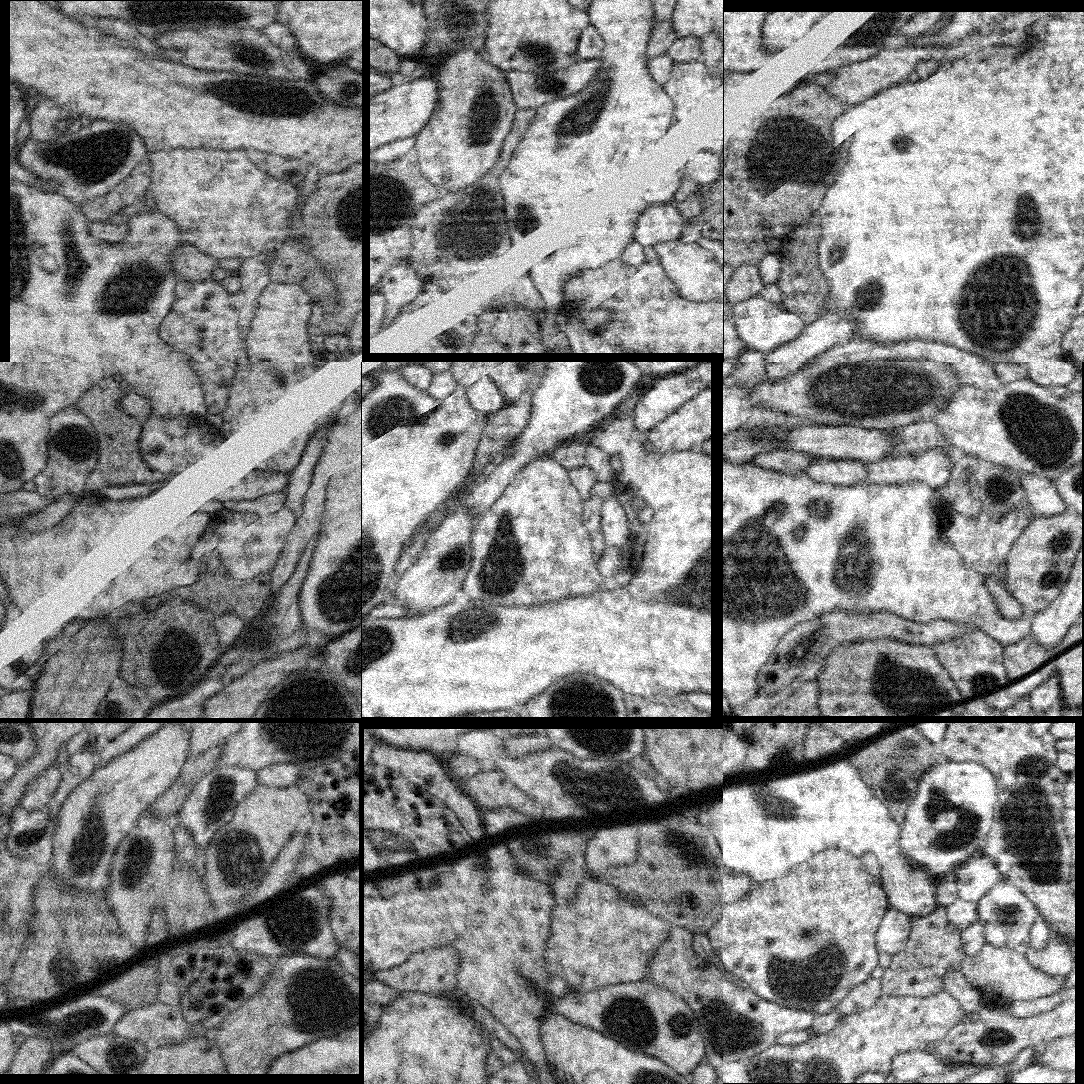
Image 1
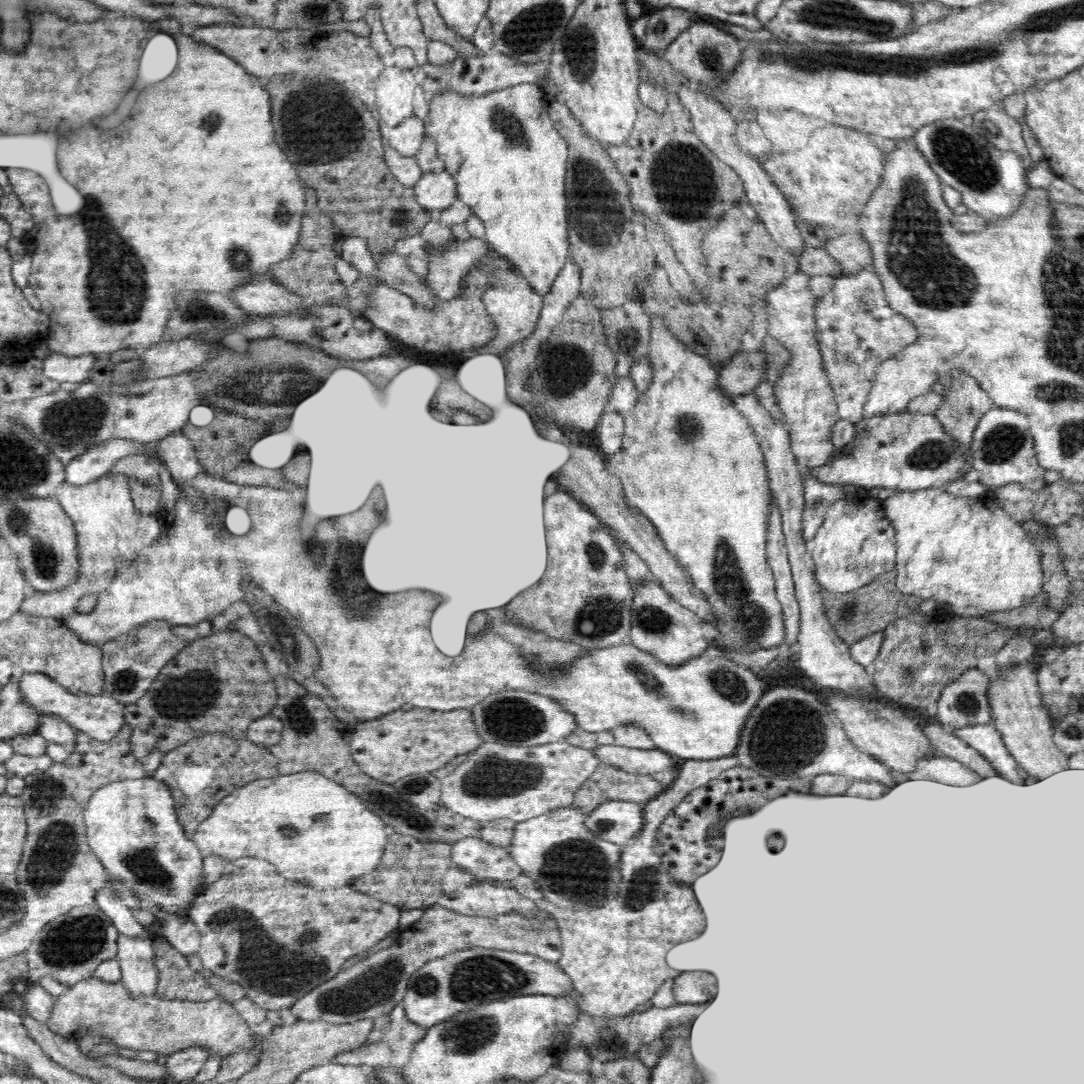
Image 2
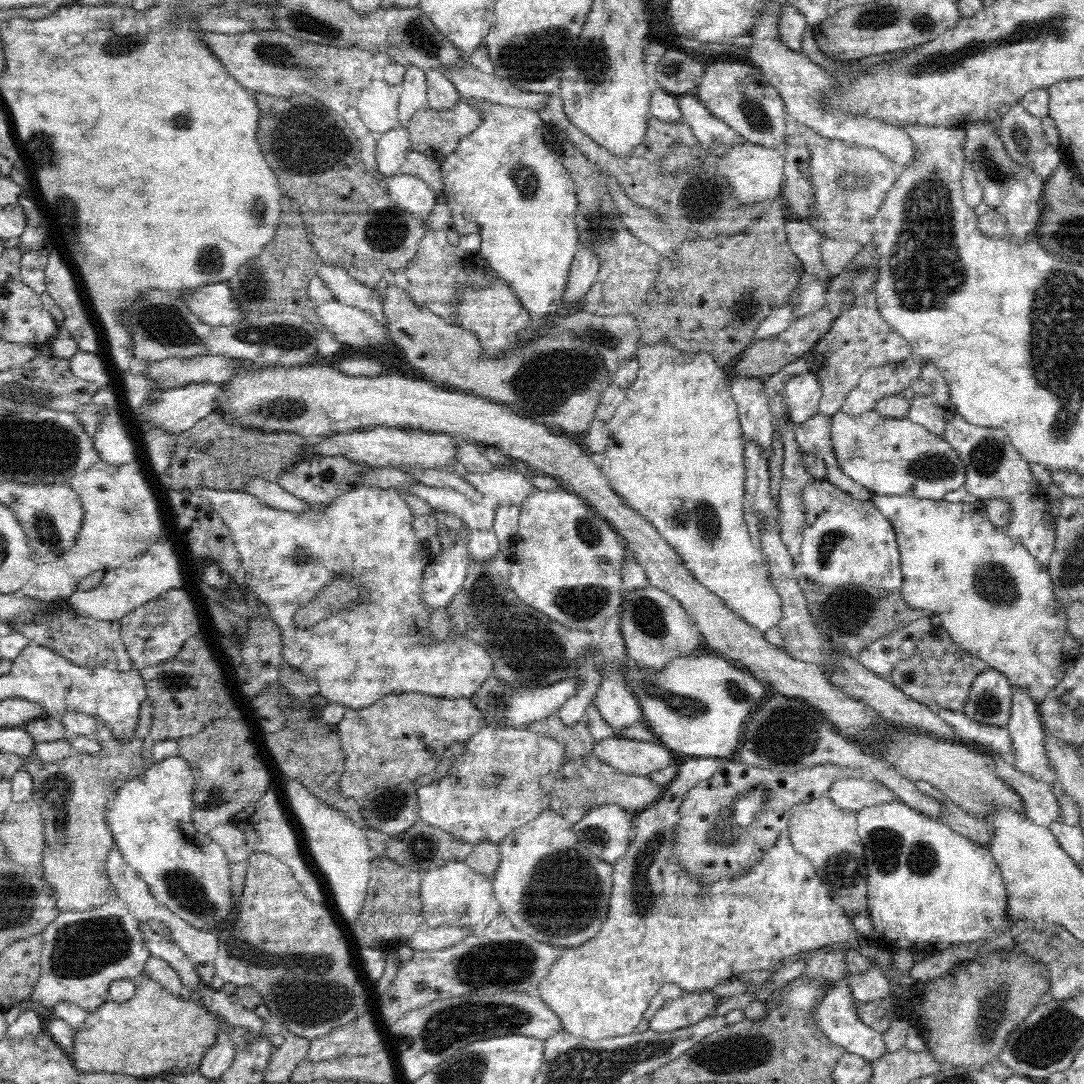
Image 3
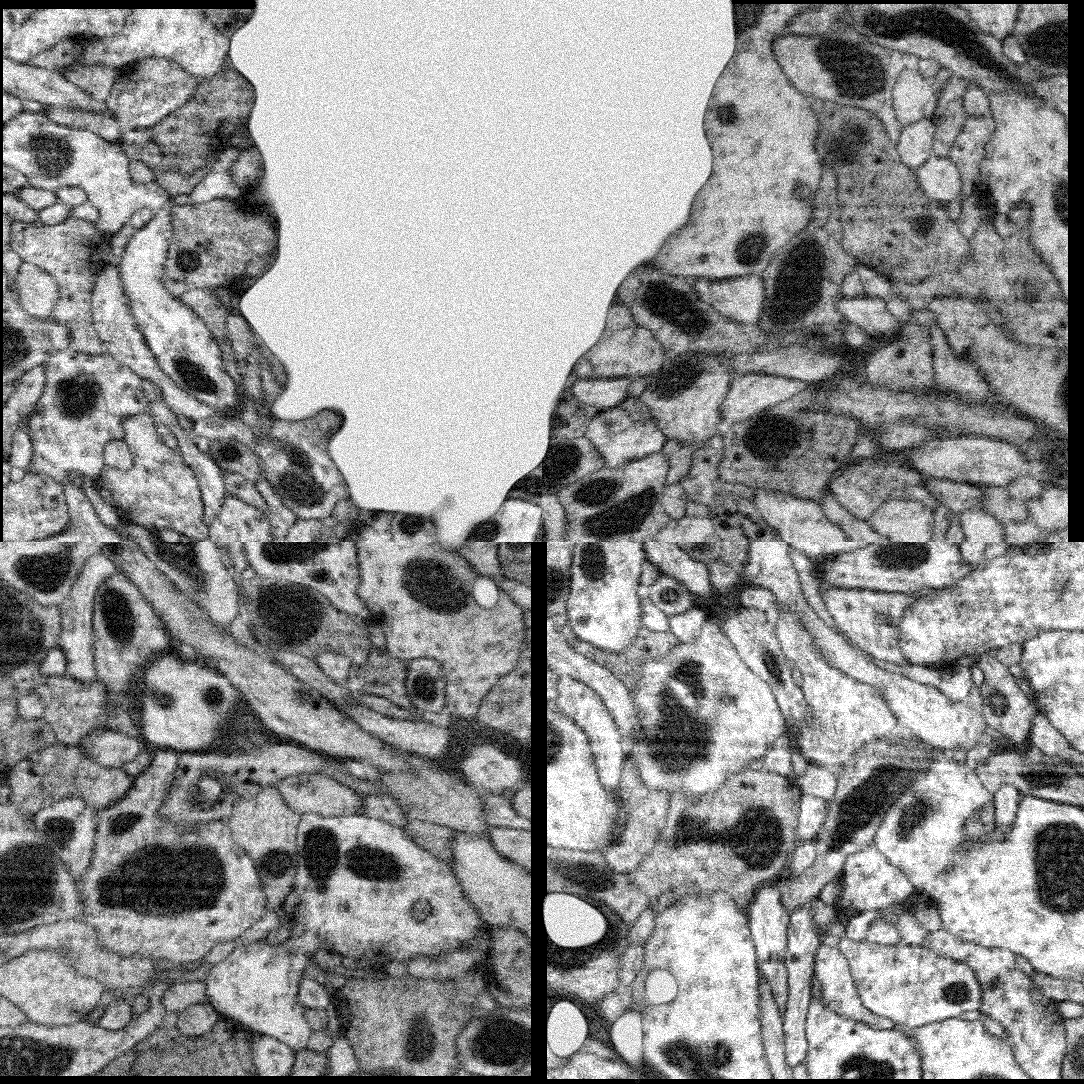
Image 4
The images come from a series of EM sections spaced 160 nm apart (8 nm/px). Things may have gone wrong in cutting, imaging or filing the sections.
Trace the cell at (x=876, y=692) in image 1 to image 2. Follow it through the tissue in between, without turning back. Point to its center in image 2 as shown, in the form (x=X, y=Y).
(x=221, y=686)

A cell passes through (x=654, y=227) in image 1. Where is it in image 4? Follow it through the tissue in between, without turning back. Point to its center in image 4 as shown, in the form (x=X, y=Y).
(x=939, y=180)

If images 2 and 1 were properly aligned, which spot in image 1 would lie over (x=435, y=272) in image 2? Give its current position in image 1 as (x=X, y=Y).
(x=695, y=284)

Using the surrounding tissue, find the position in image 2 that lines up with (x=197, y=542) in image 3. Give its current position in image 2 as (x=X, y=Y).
(x=224, y=541)

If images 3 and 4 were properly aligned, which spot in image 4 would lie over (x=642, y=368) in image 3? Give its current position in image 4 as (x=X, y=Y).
(x=667, y=916)

